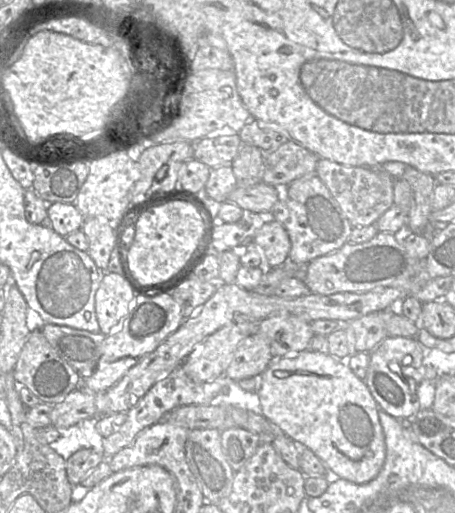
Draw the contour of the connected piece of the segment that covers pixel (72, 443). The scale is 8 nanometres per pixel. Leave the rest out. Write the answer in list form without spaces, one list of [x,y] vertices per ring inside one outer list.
[[[84,419],[68,428],[57,428],[59,438],[50,443],[49,446],[65,460],[83,448],[89,448],[99,454],[104,454],[102,443],[104,437],[96,428],[97,419]]]

